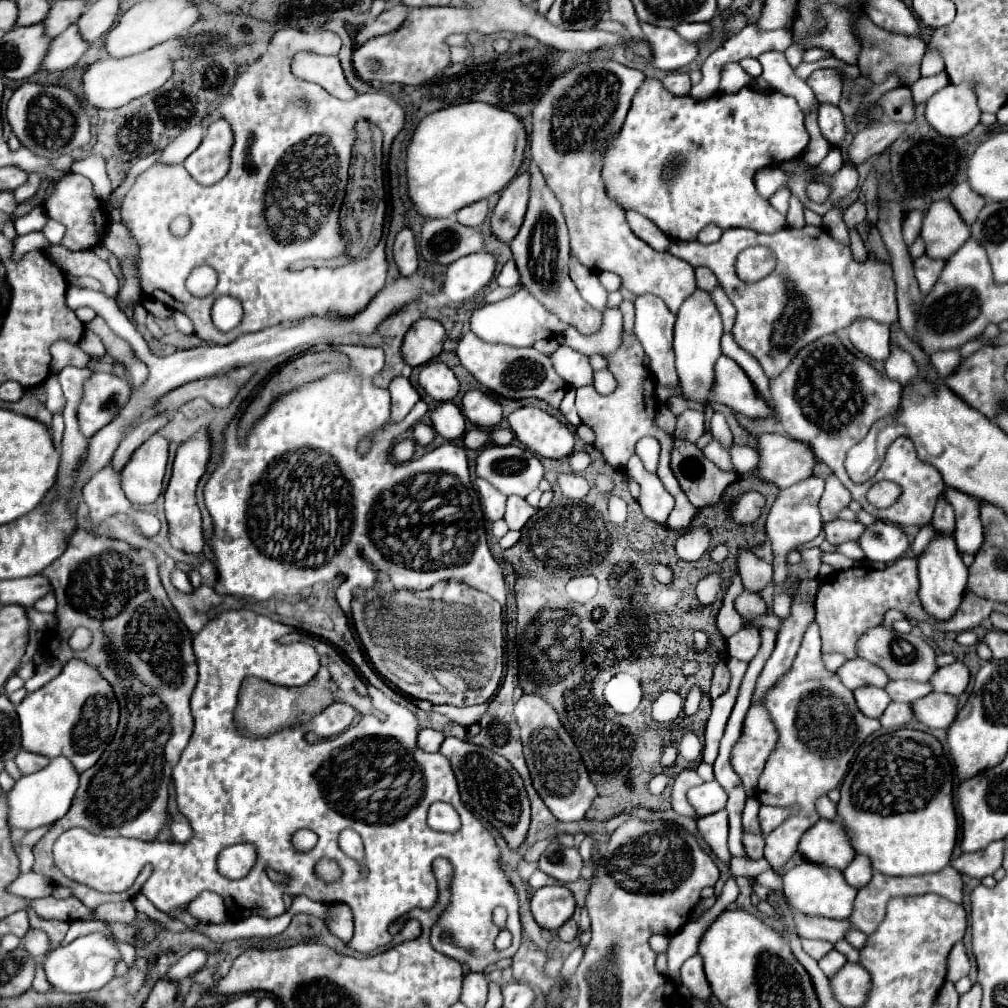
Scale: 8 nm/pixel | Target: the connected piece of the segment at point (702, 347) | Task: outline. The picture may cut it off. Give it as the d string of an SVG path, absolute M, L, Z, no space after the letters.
M697 289L691 297L687 297L677 313L675 321L675 363L677 363L677 373L679 381L683 385L683 393L687 399L703 403L707 407L706 417L713 415L713 409L705 403L705 397L711 391L713 385L713 365L717 357L721 355L721 341L723 335L723 325L721 325L721 315L715 309L715 303L711 301L709 291Z

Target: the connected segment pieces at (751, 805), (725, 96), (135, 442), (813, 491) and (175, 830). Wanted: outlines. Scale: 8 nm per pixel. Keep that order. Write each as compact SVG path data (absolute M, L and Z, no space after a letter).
M755 796L747 798L742 814L742 825L746 832L761 832L758 821L760 805Z
M647 79L633 97L633 105L619 133L605 143L603 181L607 195L617 205L625 211L633 209L641 213L671 239L695 241L697 233L709 223L721 229L747 227L759 233L775 233L787 225L785 215L775 211L771 203L757 193L753 177L763 167L777 167L801 157L807 143L809 133L797 101L779 91L759 93L743 87L739 93L717 93L695 103L693 97L675 97L661 81Z
M155 415L155 417L149 417L147 421L143 421L137 429L133 429L129 435L125 435L125 439L121 441L121 445L117 447L113 459L111 459L111 467L121 473L123 467L129 463L131 455L135 453L135 449L139 445L143 445L155 431L159 431L163 425L167 425L169 419L163 417L163 415Z
M807 477L787 489L783 489L779 493L779 497L775 499L773 507L771 507L771 513L767 517L767 537L773 545L773 581L777 585L785 583L785 579L789 577L789 567L787 567L787 555L791 551L795 551L799 545L807 543L807 541L813 541L821 527L823 527L823 521L821 521L821 515L819 515L819 497L823 495L823 479L821 477Z
M177 813L177 815L171 819L169 829L171 829L171 833L173 833L175 841L179 841L179 843L189 841L189 839L191 839L191 835L193 835L193 829L191 829L189 821L187 821L181 813Z

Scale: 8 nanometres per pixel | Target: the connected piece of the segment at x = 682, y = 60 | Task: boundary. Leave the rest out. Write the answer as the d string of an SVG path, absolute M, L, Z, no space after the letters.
M641 23L641 29L645 33L647 43L651 45L651 65L655 69L663 71L681 69L689 65L699 53L697 45L685 43L673 29L655 27L649 23Z

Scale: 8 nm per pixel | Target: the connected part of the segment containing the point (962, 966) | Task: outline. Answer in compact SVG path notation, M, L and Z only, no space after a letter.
M959 941L959 943L951 949L951 953L949 953L949 971L947 971L947 979L951 979L953 983L957 983L961 977L969 975L969 969L971 969L971 963L969 963L965 945L963 945L963 941Z

